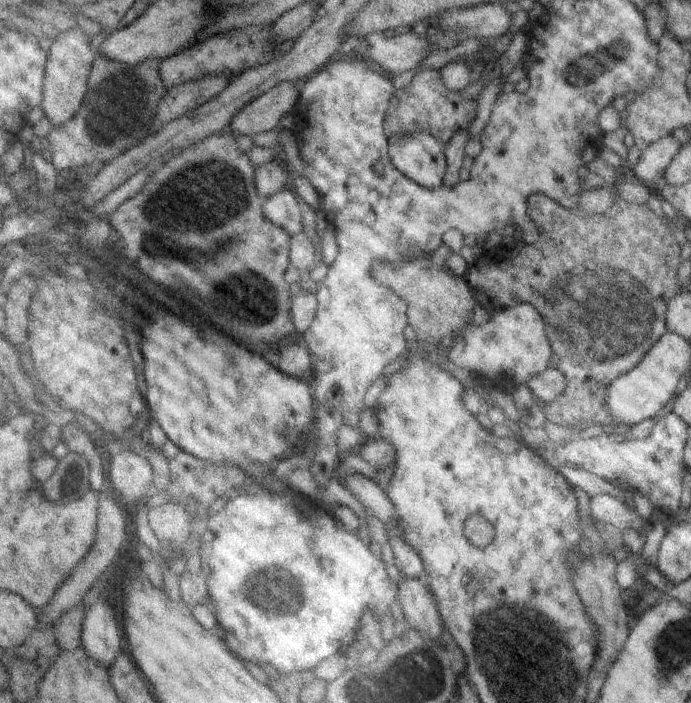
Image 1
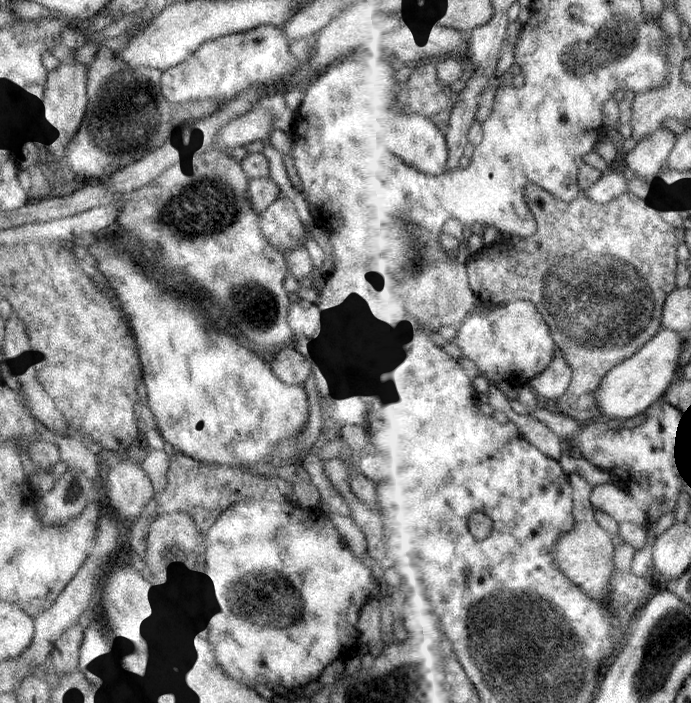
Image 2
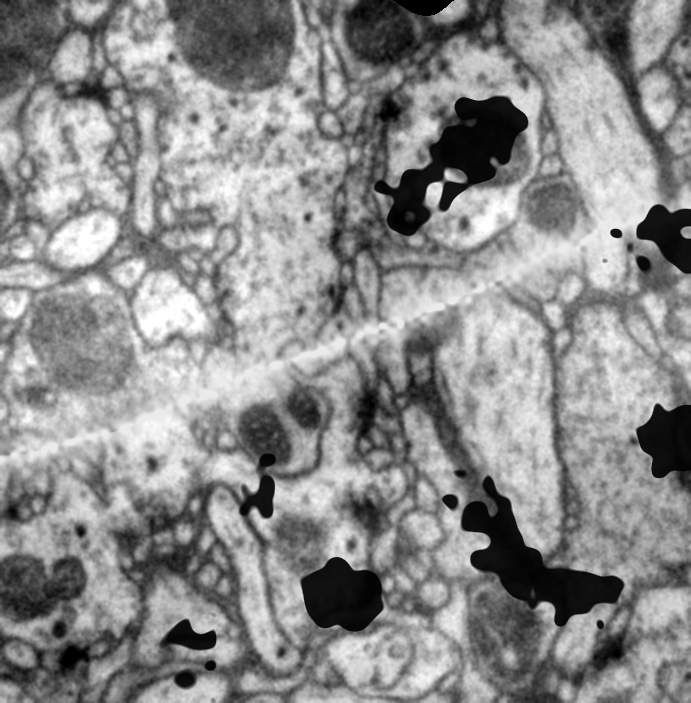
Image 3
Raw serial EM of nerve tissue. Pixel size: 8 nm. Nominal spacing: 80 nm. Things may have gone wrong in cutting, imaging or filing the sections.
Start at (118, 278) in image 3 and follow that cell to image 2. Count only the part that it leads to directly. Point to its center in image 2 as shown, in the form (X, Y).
(555, 383)

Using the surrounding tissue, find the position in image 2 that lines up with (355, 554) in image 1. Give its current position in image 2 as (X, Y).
(356, 563)

